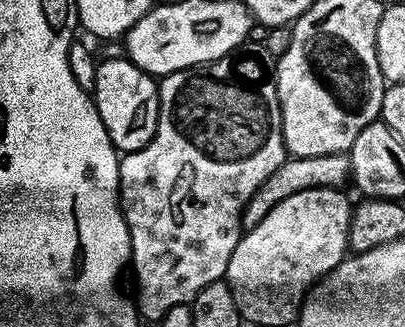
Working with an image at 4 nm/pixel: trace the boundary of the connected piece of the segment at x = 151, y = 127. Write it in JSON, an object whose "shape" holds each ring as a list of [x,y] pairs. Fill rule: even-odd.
{"shape":[[[129,58],[122,60],[102,60],[96,70],[96,86],[92,99],[108,130],[108,138],[119,153],[135,152],[156,134],[158,125],[158,85],[159,81],[150,73],[140,70]]]}

